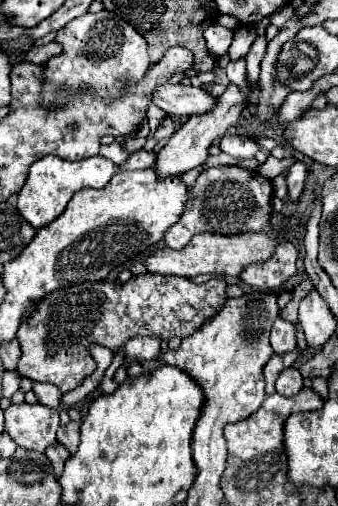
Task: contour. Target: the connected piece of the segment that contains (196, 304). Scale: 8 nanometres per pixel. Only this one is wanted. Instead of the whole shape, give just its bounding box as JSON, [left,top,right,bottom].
[18,274,226,392]

